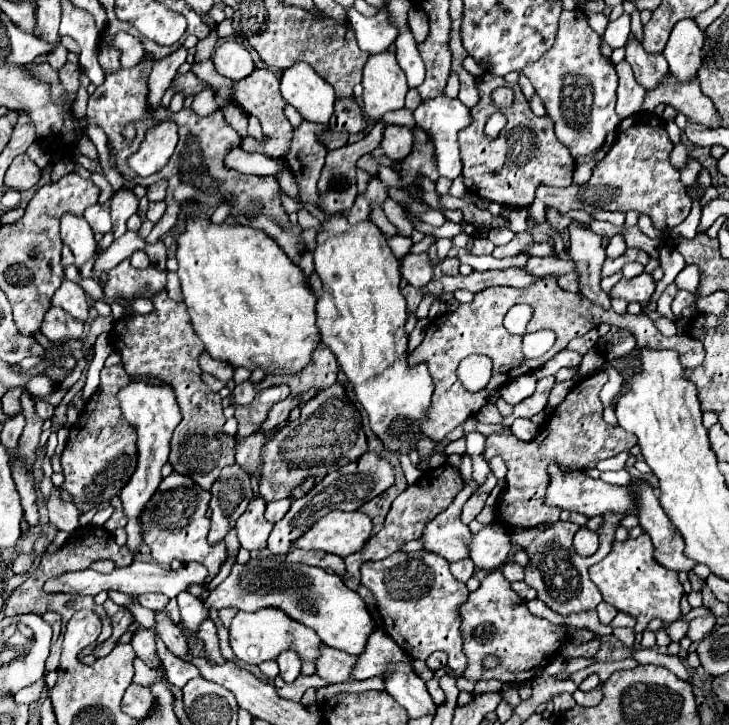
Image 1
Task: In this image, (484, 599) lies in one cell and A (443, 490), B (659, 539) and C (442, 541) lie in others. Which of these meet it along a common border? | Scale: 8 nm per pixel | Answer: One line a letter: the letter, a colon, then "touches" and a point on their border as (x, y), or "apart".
A: apart
B: apart
C: apart

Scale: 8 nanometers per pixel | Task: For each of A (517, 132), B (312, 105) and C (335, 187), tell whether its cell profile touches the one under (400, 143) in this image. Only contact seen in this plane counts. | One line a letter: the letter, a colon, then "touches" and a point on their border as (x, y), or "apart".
A: apart
B: apart
C: touches (382, 135)

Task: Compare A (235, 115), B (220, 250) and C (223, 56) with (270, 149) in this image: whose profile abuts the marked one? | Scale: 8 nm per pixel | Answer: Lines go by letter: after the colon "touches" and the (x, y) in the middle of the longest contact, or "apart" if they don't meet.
A: touches (240, 108)
B: apart
C: touches (245, 77)

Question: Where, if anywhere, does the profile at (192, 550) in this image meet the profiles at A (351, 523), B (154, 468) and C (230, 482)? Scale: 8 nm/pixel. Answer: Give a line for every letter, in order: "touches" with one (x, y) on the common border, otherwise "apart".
A: apart
B: touches (145, 508)
C: touches (208, 533)

